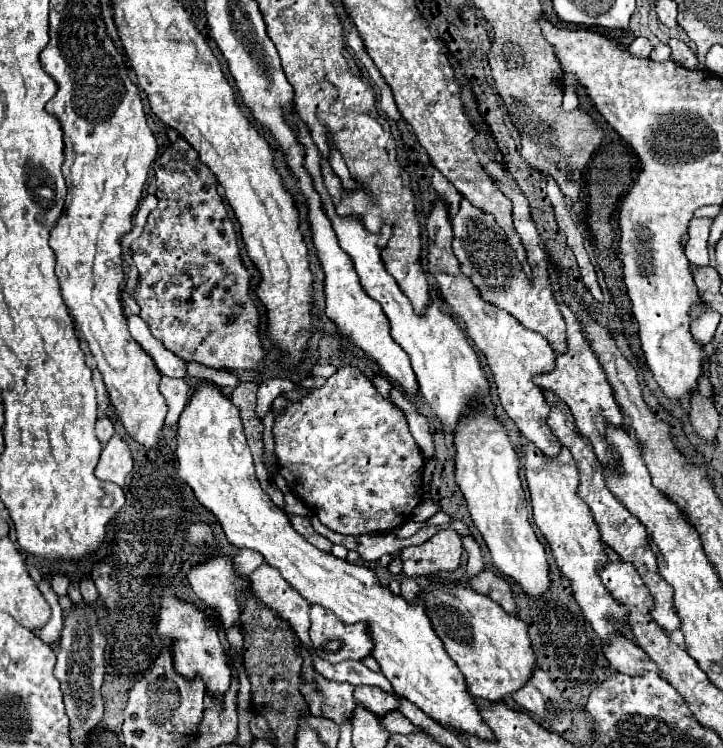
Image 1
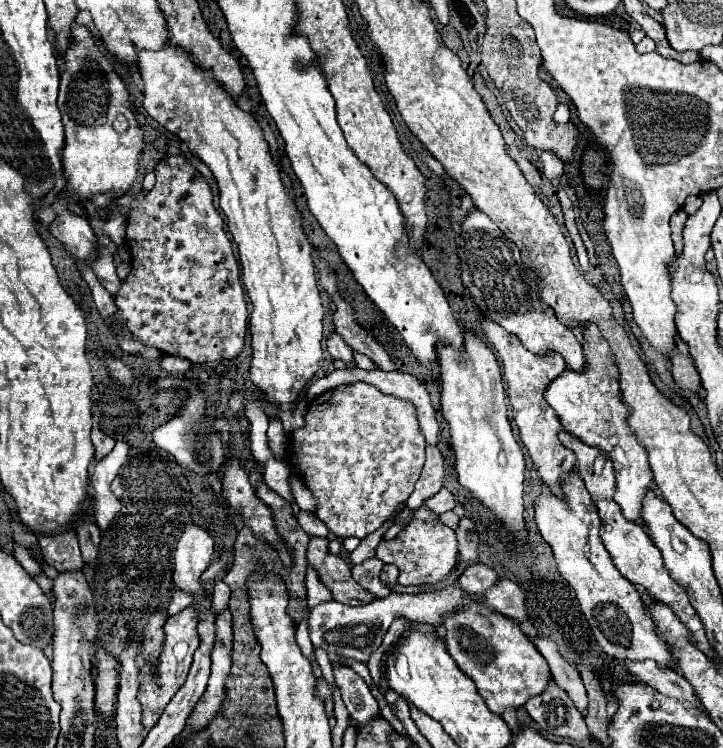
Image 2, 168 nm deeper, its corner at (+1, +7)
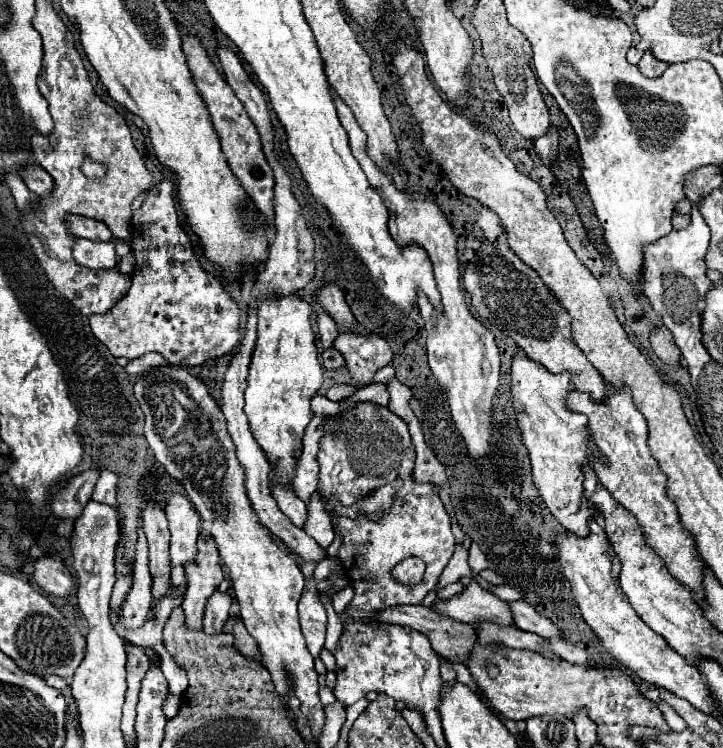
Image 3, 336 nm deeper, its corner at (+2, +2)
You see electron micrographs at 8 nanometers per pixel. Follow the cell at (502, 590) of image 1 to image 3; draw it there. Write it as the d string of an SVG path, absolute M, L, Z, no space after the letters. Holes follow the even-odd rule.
M514 601L510 603L512 611L514 611L514 623L518 629L522 631L532 631L540 637L562 637L562 631L544 615L536 613L536 609L532 605L528 605L526 601Z

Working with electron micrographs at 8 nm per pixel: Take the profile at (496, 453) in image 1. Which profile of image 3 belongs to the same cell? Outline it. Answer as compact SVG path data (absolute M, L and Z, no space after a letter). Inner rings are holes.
M334 95L334 105L336 105L338 117L342 121L342 127L348 131L354 157L358 159L368 181L374 185L374 189L378 191L378 195L382 197L384 205L390 211L392 239L396 241L398 247L406 247L406 245L422 247L432 261L438 291L442 295L442 311L436 311L424 293L418 295L420 315L426 321L424 329L428 333L428 339L426 339L428 365L430 365L434 377L438 379L440 387L448 395L452 419L468 445L470 457L474 461L480 461L492 449L492 445L490 445L492 429L494 429L492 427L492 397L494 397L498 383L500 383L500 355L498 355L498 347L494 343L494 335L478 319L474 319L474 315L470 313L470 309L466 305L456 235L452 231L452 225L436 201L432 201L430 197L420 195L416 191L398 189L390 175L380 173L376 163L366 153L366 135L358 127L350 107L338 95Z

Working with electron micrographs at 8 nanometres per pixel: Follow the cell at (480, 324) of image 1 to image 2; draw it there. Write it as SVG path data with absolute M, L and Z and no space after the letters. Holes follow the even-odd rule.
M483 318L481 326L483 326L483 334L485 334L487 342L491 344L491 348L495 350L495 354L501 362L503 380L507 382L507 394L509 394L509 402L511 402L511 408L513 408L513 420L519 426L519 436L525 444L525 448L529 450L529 456L531 456L541 480L549 484L553 494L561 496L561 486L559 486L561 476L575 466L575 454L559 442L557 434L563 426L561 426L557 414L553 412L553 408L549 408L549 404L545 404L543 390L547 388L547 384L555 376L559 376L567 368L567 364L557 352L549 352L549 354L543 354L543 356L529 352L517 340L517 336L509 334L507 330L503 330L493 320Z

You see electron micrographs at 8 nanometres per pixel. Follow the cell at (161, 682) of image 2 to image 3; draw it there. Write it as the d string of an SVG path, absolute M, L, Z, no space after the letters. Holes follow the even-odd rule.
M206 533L198 537L198 553L194 561L186 565L188 589L182 603L186 613L186 625L192 631L202 631L202 615L204 615L204 601L216 591L216 585L224 579L222 559L218 555L218 547L214 539Z

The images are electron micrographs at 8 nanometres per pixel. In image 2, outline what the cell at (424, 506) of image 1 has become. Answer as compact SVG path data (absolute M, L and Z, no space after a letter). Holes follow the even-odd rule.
M445 487L435 494L433 497L427 499L424 503L431 511L436 514L451 511L456 503L453 494Z

